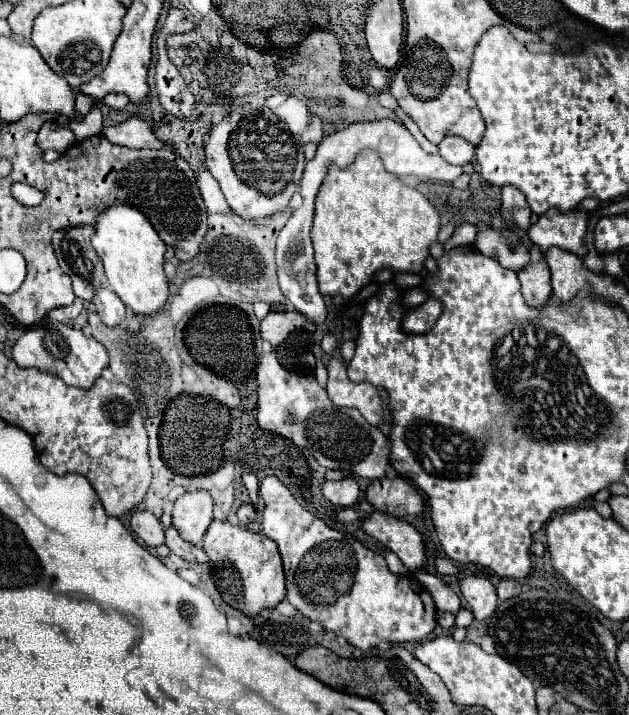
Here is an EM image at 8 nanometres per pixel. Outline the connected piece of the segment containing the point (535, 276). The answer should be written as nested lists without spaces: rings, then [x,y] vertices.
[[[545,261],[539,263],[529,263],[529,267],[525,267],[523,271],[517,273],[519,281],[521,281],[521,293],[523,299],[529,307],[535,309],[543,309],[545,303],[551,297],[551,273]]]

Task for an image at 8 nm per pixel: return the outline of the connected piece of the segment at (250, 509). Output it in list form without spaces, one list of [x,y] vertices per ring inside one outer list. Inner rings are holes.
[[[251,503],[241,505],[241,507],[239,507],[239,511],[237,511],[237,517],[239,517],[239,523],[247,527],[249,523],[253,523],[253,521],[255,521],[255,517],[257,517],[257,509],[255,509]]]

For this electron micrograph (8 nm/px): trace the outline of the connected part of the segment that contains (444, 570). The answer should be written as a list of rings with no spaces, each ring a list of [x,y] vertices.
[[[438,557],[435,559],[434,566],[437,572],[442,576],[458,575],[457,568],[453,565],[452,561],[447,558]]]

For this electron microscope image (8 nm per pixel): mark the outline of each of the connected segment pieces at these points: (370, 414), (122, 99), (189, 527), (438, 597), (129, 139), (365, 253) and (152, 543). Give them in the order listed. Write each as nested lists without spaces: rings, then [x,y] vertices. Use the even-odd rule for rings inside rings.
[[[331,357],[327,363],[327,393],[329,399],[339,407],[357,407],[361,415],[373,425],[381,425],[383,419],[383,399],[375,385],[371,383],[351,383],[347,379],[345,361]]]
[[[109,93],[103,97],[103,103],[111,109],[125,109],[129,105],[129,99],[127,95],[121,95],[121,93]]]
[[[205,489],[185,493],[173,505],[173,527],[185,541],[193,545],[201,545],[201,539],[211,521],[213,521],[213,499]]]
[[[417,571],[415,579],[431,593],[437,611],[453,613],[453,615],[455,615],[455,613],[461,609],[459,595],[457,595],[443,579],[439,579],[437,575],[431,575],[431,573],[427,573],[427,571]]]
[[[131,117],[119,125],[109,125],[103,127],[101,131],[103,137],[107,137],[115,145],[123,145],[129,149],[159,149],[165,143],[159,141],[153,131],[147,127],[145,121]]]
[[[363,151],[355,163],[345,169],[329,167],[329,173],[317,193],[315,221],[311,229],[321,293],[341,297],[347,303],[359,289],[369,285],[381,269],[391,269],[393,273],[423,271],[423,263],[429,257],[429,247],[437,243],[439,227],[439,213],[435,207],[417,189],[403,185],[395,175],[385,171],[381,159],[373,151]]]
[[[135,511],[131,517],[131,529],[149,547],[157,547],[165,541],[165,531],[161,521],[149,511]]]

